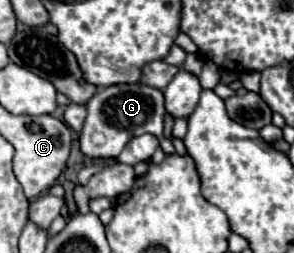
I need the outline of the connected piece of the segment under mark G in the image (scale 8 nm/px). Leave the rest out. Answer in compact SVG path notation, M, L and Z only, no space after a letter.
M112 85L102 87L86 103L88 117L80 131L80 151L92 159L116 159L124 145L138 135L152 133L162 137L164 129L164 95L148 85Z

